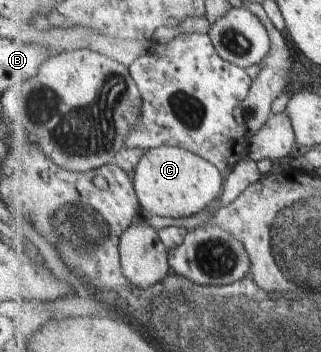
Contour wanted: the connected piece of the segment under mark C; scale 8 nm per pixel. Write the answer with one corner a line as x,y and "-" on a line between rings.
178,146
146,150
134,172
133,181
143,213
164,219
184,219
204,211
220,199
226,178
225,173
210,163
210,160

